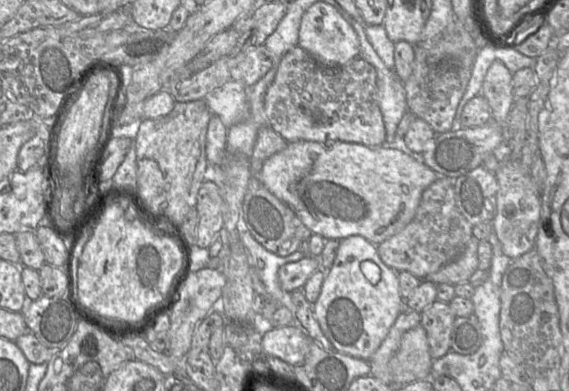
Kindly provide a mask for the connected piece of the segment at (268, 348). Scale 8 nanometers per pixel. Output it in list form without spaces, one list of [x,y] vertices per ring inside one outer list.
[[[297,324],[273,327],[262,335],[262,352],[291,366],[301,364],[310,350],[310,337]]]

